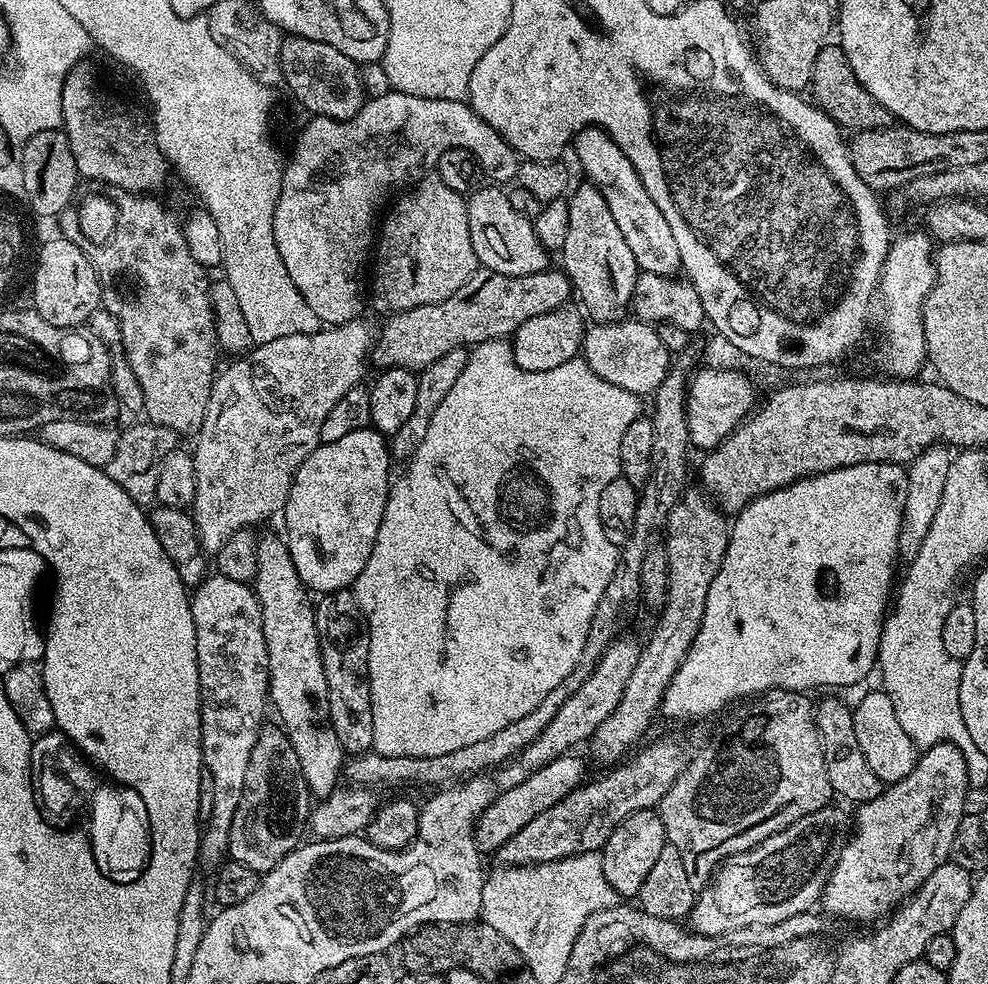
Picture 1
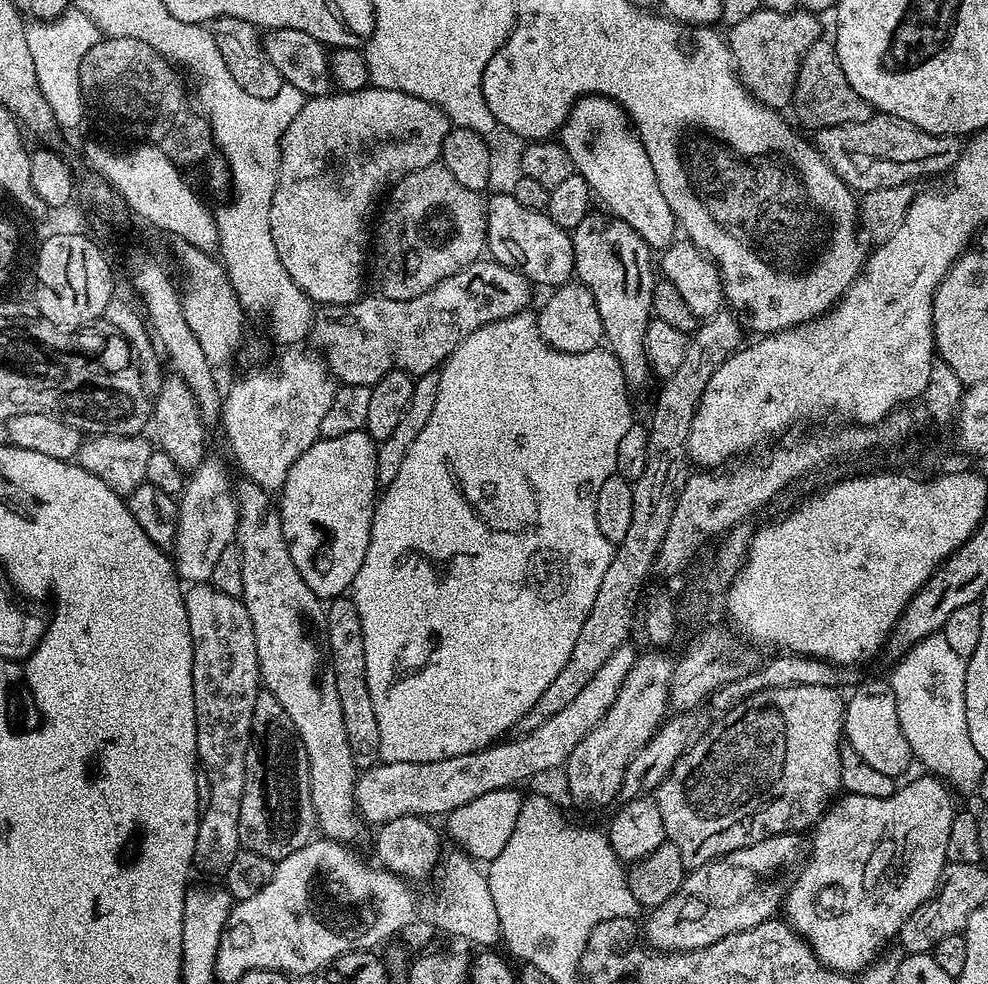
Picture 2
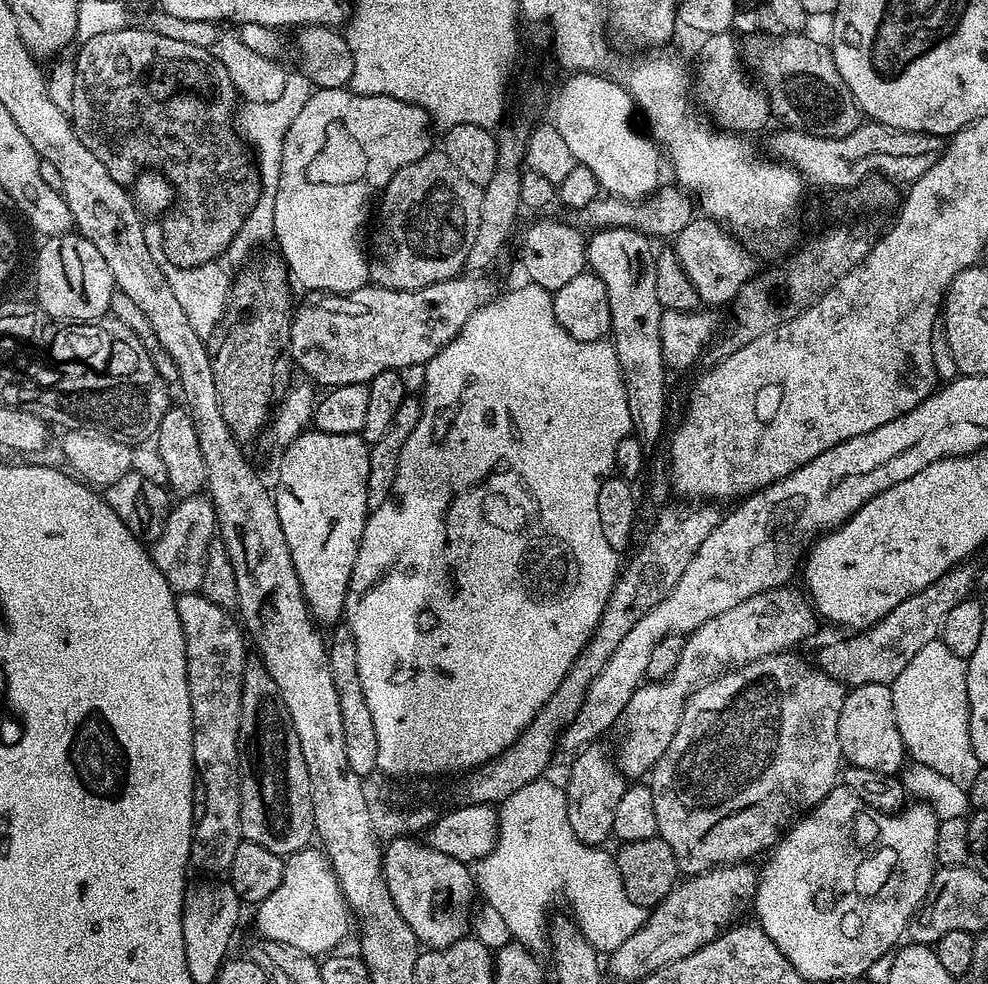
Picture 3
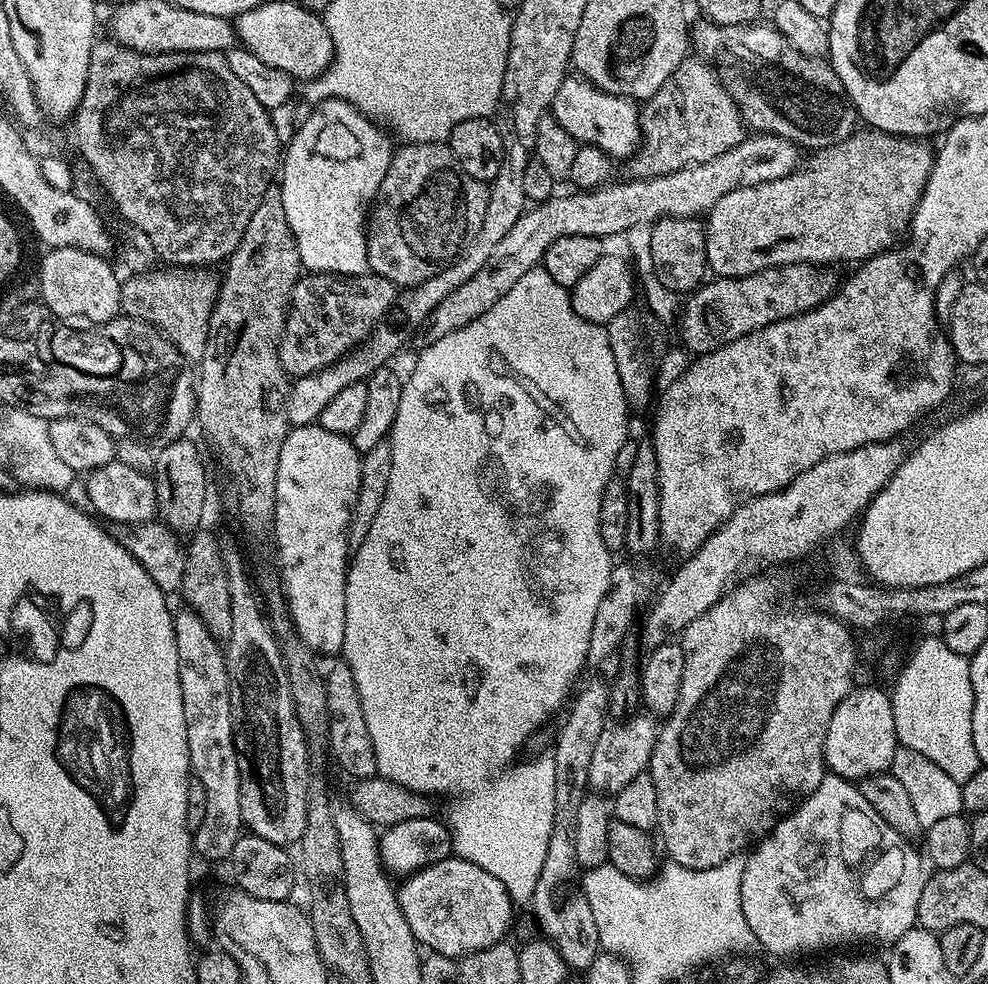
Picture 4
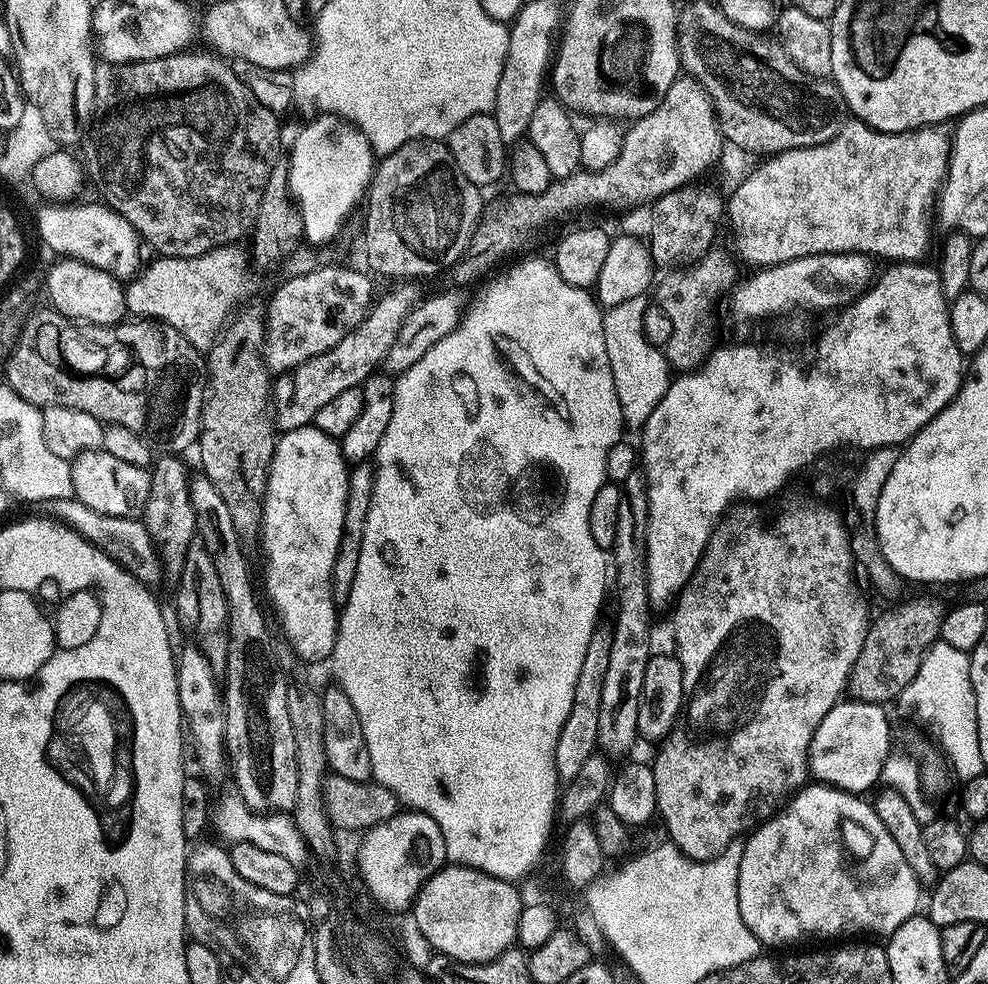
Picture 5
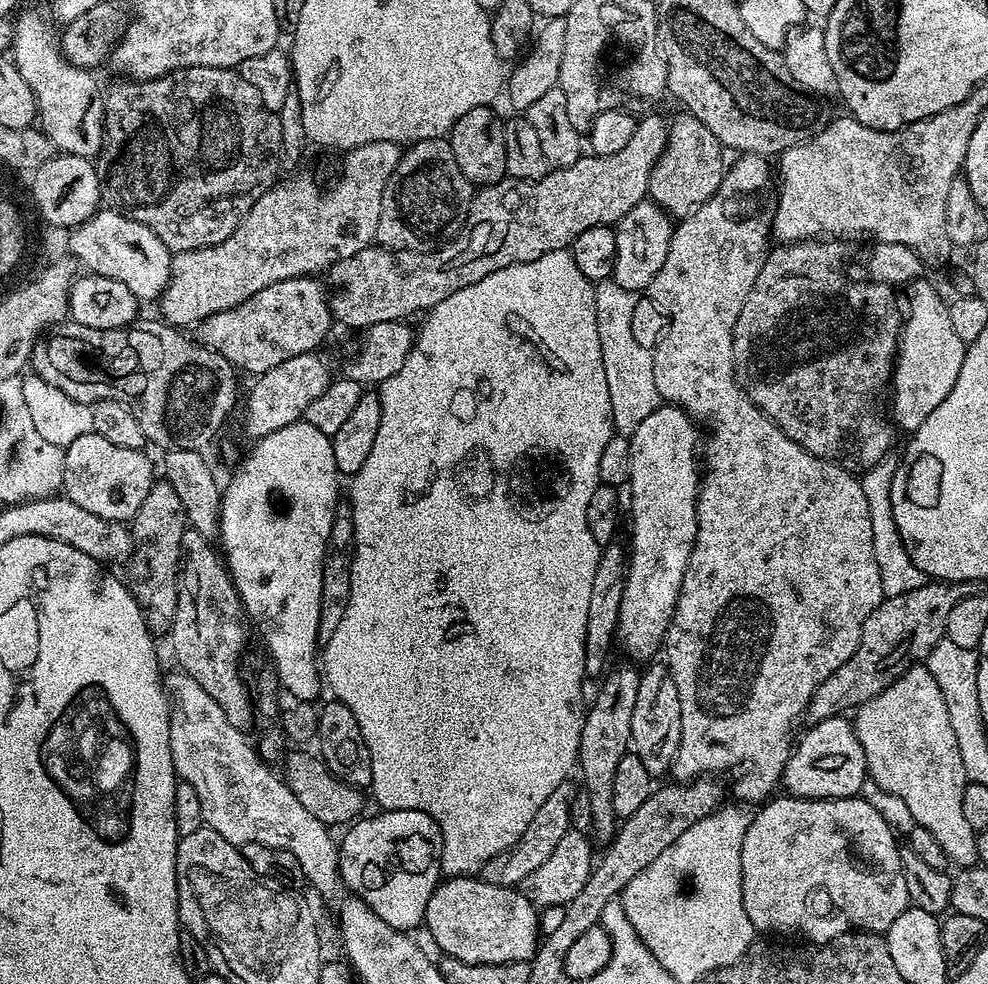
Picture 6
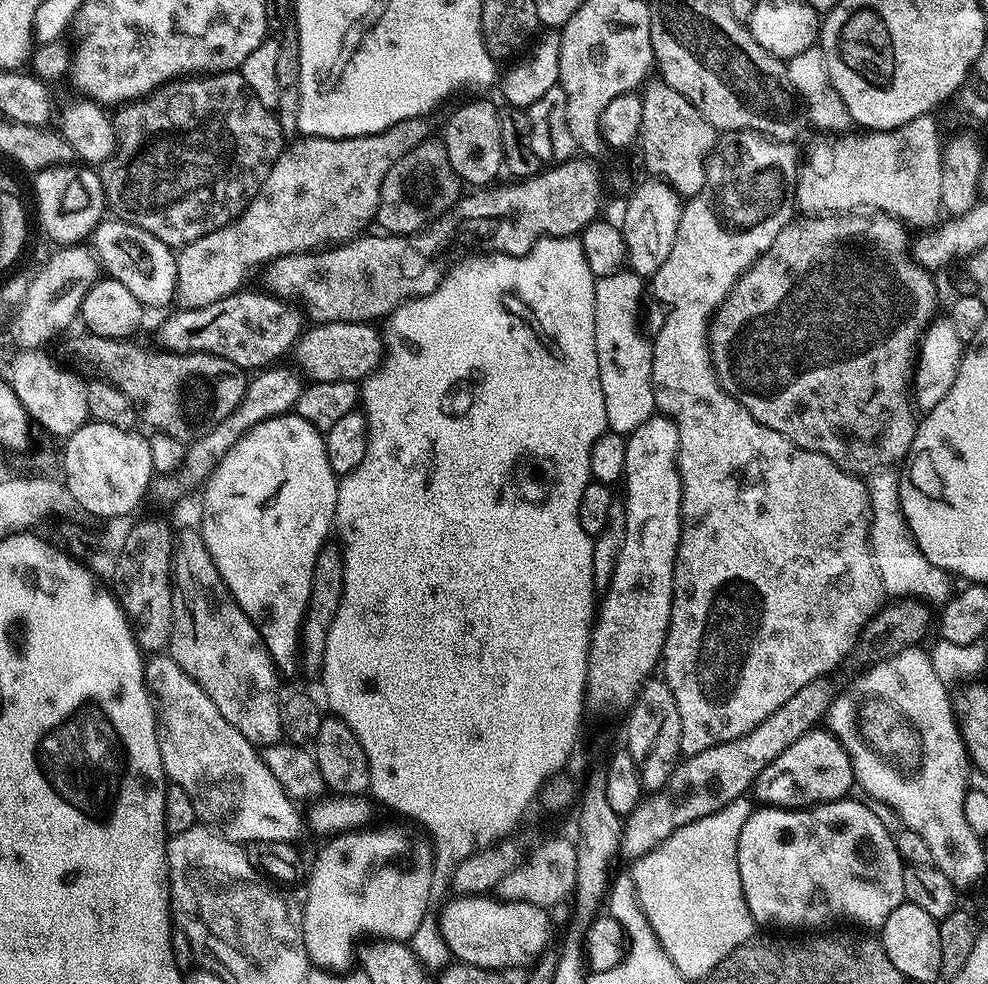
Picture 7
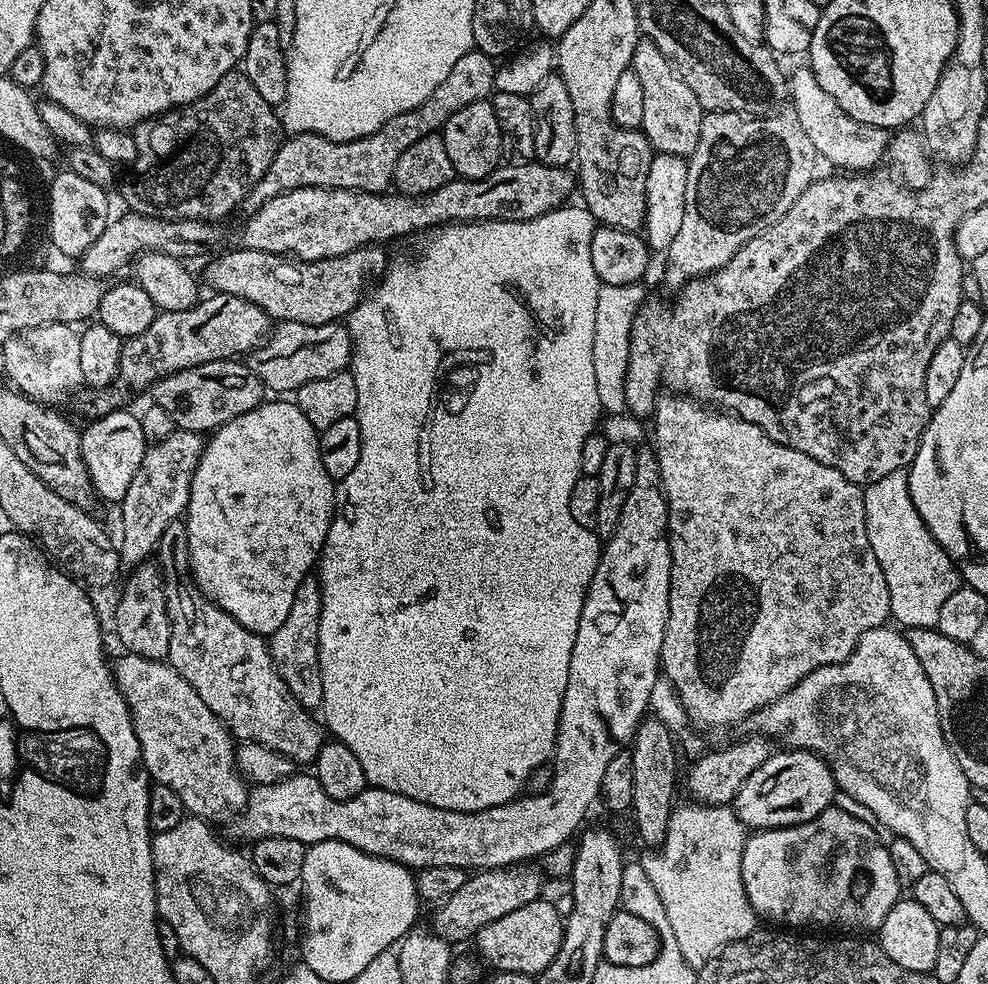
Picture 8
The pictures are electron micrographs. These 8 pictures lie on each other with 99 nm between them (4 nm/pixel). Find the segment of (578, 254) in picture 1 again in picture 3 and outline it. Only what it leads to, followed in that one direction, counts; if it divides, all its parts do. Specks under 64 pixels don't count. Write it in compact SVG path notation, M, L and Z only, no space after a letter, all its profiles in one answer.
M602 228L593 231L587 241L587 267L598 278L602 278L610 302L610 339L622 370L632 432L646 450L652 450L664 432L664 418L668 414L669 376L659 333L662 309L656 285L657 253L652 252L653 241L632 228Z

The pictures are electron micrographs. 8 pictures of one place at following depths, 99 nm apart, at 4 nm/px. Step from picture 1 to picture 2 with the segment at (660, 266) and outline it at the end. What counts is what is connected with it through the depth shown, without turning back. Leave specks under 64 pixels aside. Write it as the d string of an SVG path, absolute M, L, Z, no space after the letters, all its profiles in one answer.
M595 94L581 96L564 120L562 143L570 154L573 169L595 195L596 192L600 195L615 219L629 224L649 249L663 250L673 243L678 232L676 216L658 186L644 145L634 135L624 109L615 100Z

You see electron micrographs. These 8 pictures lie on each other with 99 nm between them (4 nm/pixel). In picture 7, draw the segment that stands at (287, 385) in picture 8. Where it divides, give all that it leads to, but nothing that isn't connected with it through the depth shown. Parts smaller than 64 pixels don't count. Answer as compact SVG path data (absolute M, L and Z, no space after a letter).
M371 323L316 324L312 329L301 331L294 345L295 367L312 382L363 382L379 367L386 352L381 333Z

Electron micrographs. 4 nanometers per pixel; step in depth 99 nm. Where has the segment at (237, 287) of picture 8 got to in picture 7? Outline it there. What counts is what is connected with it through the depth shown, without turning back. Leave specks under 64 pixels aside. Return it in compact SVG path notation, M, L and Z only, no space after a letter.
M445 214L432 221L427 228L411 234L361 234L355 240L328 246L323 250L275 256L263 265L263 287L279 300L299 306L303 315L307 319L309 316L316 324L366 324L383 321L391 316L399 304L405 300L415 300L417 296L428 296L444 280L445 273L442 268L440 270L440 247L444 240L450 239L460 228L459 218L452 215L456 214Z

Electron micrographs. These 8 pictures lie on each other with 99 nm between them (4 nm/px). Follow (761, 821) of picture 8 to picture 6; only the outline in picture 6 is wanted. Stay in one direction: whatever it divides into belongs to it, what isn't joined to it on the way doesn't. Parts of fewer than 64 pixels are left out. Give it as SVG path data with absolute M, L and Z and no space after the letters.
M831 716L811 725L804 737L795 741L789 755L782 788L787 795L799 796L801 800L846 800L861 795L860 787L869 779L866 754L862 742L858 742L851 719Z

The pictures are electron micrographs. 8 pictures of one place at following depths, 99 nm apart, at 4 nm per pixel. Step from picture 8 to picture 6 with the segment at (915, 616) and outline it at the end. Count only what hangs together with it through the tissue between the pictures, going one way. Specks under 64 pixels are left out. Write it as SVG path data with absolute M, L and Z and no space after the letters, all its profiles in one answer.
M890 451L859 477L862 494L866 494L866 506L870 506L870 526L874 530L874 558L878 562L878 570L882 574L885 597L918 590L918 586L926 583L924 572L918 570L918 566L914 566L914 562L898 534L898 526L894 522L890 490L899 465L900 456L895 451Z

